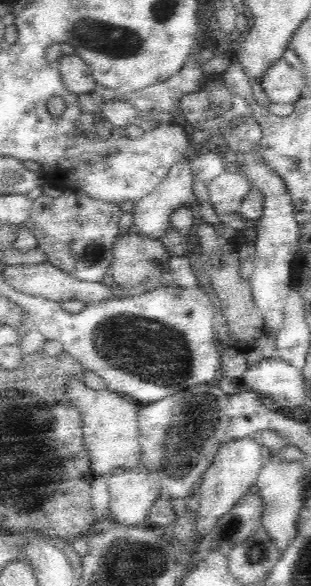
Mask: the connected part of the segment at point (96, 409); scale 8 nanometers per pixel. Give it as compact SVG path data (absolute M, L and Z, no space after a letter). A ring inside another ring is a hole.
M72 377L66 387L66 397L70 405L82 415L84 423L84 447L92 461L92 473L108 475L118 467L136 467L142 461L142 447L138 439L138 411L140 405L134 405L122 399L112 391L94 391L84 385L82 379Z

